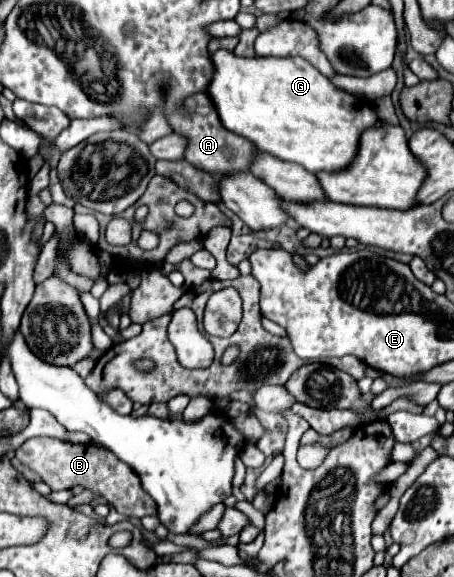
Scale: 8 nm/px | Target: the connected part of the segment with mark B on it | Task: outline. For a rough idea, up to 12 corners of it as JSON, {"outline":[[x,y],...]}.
{"outline":[[29,438],[17,458],[51,490],[83,486],[119,514],[157,514],[135,472],[101,446]]}

